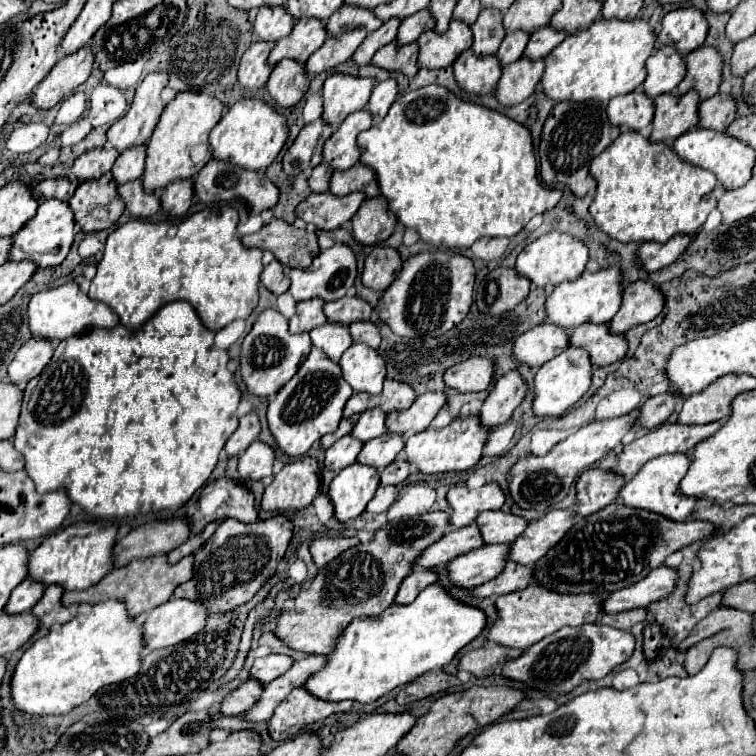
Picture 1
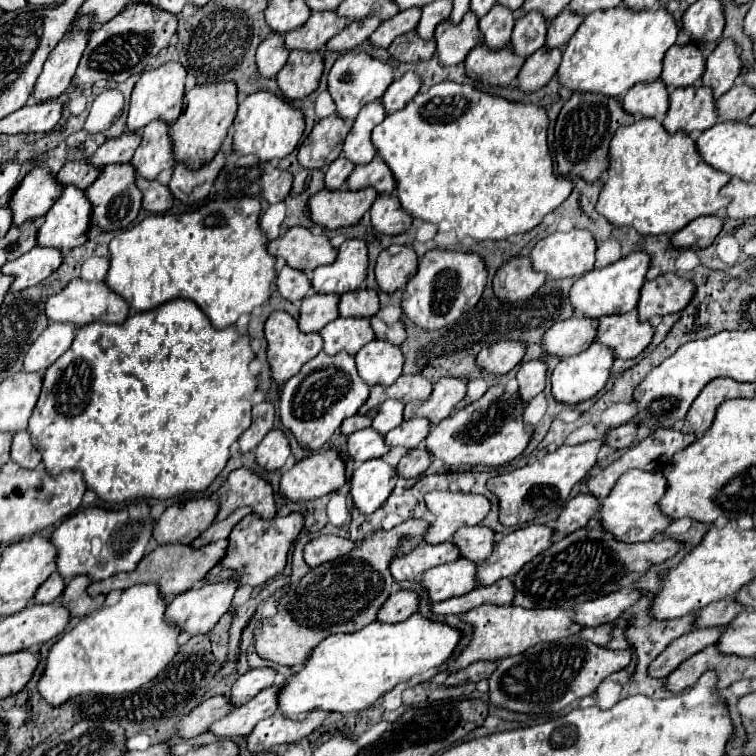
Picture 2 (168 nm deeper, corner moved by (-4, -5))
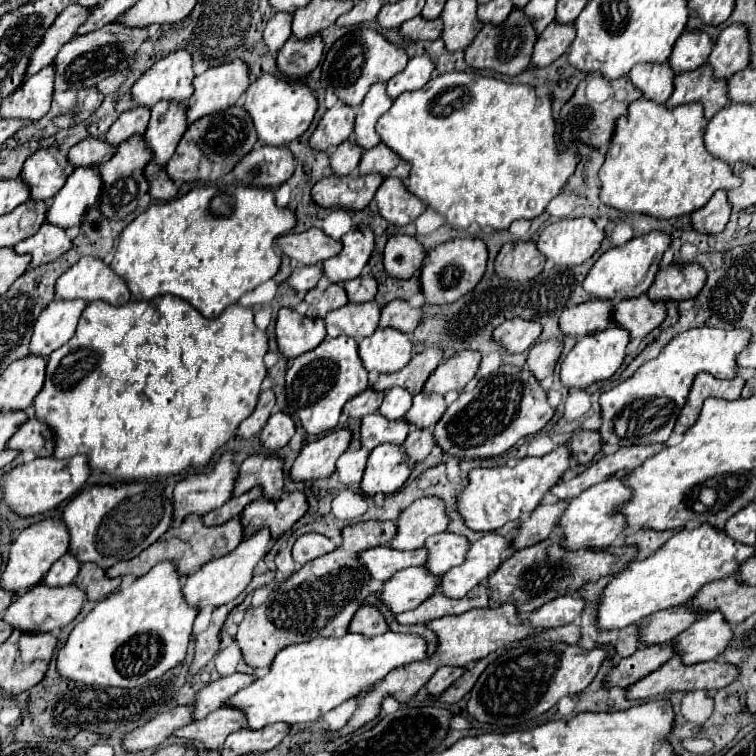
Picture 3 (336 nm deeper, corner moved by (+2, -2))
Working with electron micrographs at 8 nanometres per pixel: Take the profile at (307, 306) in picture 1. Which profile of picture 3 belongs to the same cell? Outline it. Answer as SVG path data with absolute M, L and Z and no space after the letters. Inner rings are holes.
M331 284L325 290L319 290L319 288L309 290L307 296L305 296L305 302L309 304L309 310L307 310L309 318L325 318L325 314L329 310L341 308L349 300L347 300L343 284Z

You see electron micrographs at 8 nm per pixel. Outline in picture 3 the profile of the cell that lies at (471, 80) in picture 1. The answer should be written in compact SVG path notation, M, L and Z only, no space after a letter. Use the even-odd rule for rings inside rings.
M513 8L509 18L501 26L483 24L477 38L467 46L465 50L465 62L475 70L495 70L505 76L517 76L529 68L533 46L537 42L537 32L533 30L533 24L525 14L521 14L521 8Z

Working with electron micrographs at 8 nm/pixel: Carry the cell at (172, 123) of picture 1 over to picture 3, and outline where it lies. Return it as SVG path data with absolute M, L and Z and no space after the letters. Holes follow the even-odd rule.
M225 62L221 66L205 70L193 80L195 92L187 100L187 122L191 124L201 116L227 110L241 98L249 84L249 68L245 66L245 62Z

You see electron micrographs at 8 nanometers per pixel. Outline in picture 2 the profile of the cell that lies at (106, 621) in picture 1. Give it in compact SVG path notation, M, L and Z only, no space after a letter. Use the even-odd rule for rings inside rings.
M135 585L123 591L121 599L111 607L101 607L93 615L83 617L71 631L67 631L47 653L45 671L37 683L39 695L51 705L59 707L69 699L75 699L81 693L103 693L117 695L129 693L151 681L177 653L177 637L179 629L165 623L165 601L159 597L155 585Z

